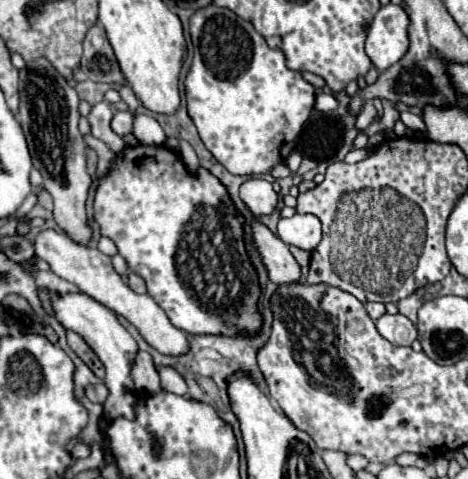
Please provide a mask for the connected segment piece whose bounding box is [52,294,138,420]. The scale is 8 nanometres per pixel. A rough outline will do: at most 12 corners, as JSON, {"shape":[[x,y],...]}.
{"shape":[[86,294],[52,296],[58,322],[104,364],[108,420],[134,420],[136,340]]}

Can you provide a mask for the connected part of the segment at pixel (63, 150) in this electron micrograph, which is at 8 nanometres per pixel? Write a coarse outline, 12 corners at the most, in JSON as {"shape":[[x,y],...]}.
{"shape":[[46,60],[20,70],[20,112],[54,220],[92,240],[78,94]]}

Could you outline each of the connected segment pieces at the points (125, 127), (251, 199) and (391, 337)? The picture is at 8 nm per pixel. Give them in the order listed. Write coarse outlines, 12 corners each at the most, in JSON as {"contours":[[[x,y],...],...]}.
{"contours":[[[116,112],[112,130],[118,136],[132,134],[130,112]],[[250,178],[240,186],[240,198],[252,214],[272,214],[278,194],[272,182]],[[384,314],[376,330],[394,346],[410,346],[416,326],[402,314]]]}

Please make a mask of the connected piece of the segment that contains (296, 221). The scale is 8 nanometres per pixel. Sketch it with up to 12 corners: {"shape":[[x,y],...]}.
{"shape":[[294,214],[278,222],[278,236],[302,250],[322,238],[320,220]]}

